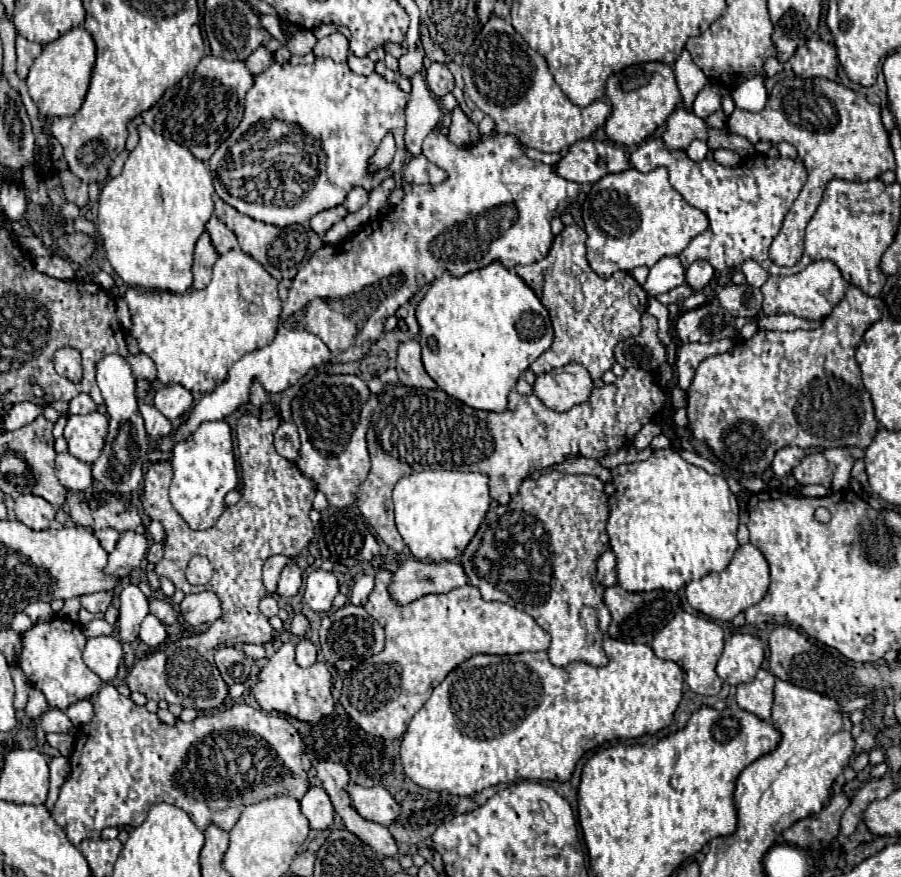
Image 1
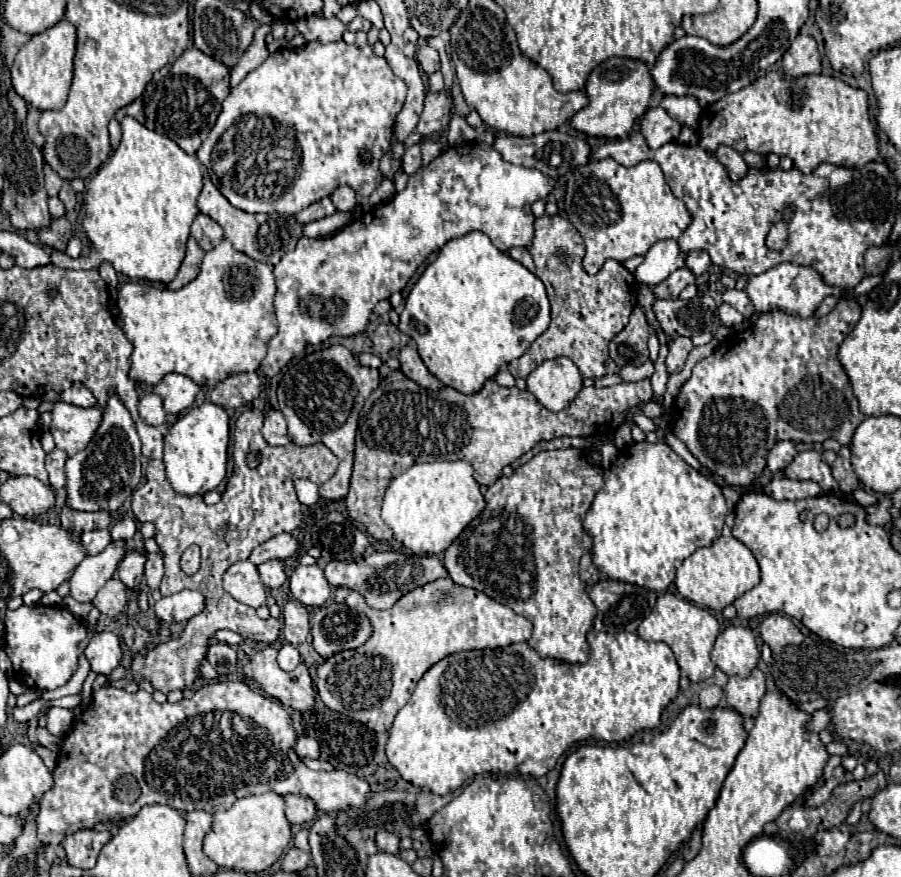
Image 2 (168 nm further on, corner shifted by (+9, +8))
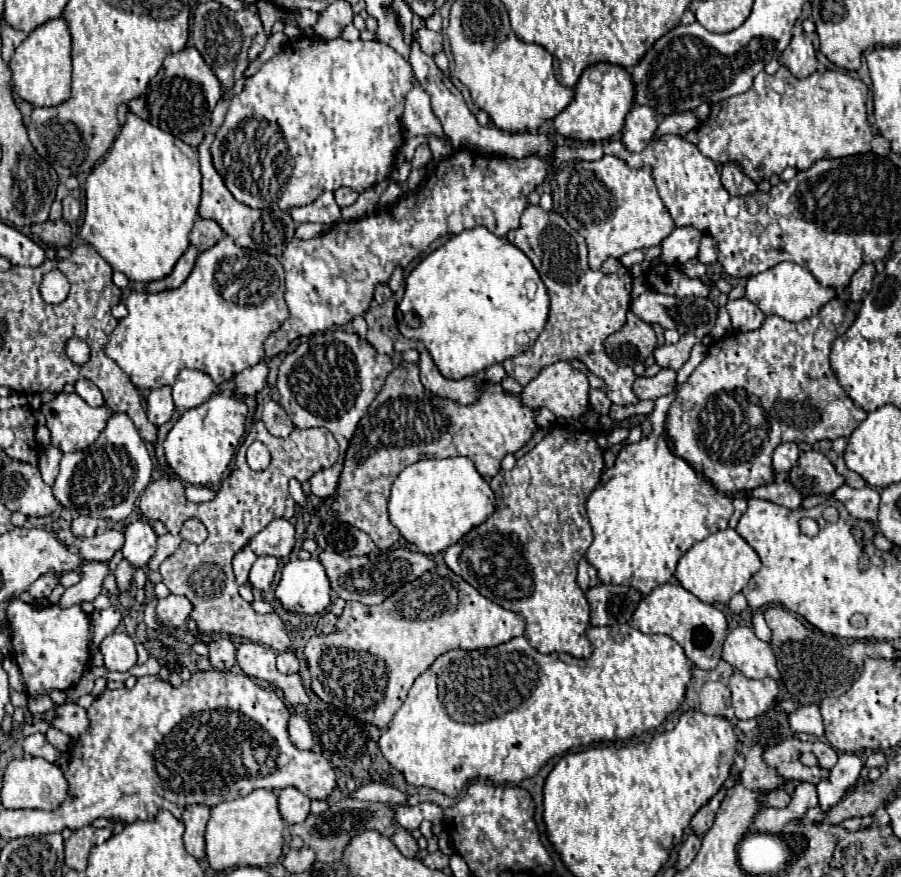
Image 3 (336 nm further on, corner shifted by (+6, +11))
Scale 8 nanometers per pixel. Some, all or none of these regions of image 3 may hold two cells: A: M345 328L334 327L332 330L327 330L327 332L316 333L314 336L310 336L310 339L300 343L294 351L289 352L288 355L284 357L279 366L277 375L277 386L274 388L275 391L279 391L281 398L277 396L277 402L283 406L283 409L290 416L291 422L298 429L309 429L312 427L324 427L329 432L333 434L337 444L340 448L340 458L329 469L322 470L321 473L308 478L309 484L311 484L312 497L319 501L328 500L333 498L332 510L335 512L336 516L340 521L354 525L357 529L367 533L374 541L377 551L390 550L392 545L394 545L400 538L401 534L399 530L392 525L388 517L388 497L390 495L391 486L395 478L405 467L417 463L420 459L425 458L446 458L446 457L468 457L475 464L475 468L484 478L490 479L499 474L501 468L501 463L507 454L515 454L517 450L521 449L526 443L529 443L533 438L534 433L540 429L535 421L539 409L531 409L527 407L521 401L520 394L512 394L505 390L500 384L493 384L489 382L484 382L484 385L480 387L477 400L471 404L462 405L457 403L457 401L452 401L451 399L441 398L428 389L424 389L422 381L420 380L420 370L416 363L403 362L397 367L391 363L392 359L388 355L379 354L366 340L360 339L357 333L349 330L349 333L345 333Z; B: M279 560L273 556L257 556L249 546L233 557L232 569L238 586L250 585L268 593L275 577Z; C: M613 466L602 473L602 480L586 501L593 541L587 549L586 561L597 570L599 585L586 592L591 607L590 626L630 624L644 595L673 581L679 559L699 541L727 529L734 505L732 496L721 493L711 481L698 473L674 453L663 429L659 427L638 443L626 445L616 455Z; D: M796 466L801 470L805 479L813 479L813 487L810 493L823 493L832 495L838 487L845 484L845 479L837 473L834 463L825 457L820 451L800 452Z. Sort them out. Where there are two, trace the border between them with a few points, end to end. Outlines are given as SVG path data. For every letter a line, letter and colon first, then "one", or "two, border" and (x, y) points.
A: two, border (393, 367), (386, 376), (378, 393), (358, 421), (356, 429), (348, 442), (333, 497)
B: two, border (257, 556), (248, 573), (248, 582), (250, 584)
C: two, border (600, 582), (602, 581), (606, 584), (629, 584), (643, 595)
D: one

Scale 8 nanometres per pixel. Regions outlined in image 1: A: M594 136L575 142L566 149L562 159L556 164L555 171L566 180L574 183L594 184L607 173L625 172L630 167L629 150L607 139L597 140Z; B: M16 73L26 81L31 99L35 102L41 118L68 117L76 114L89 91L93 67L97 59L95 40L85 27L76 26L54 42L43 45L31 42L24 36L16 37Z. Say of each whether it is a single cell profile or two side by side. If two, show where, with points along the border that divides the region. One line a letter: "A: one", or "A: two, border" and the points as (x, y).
A: one
B: two, border (44, 47), (28, 69), (26, 80)

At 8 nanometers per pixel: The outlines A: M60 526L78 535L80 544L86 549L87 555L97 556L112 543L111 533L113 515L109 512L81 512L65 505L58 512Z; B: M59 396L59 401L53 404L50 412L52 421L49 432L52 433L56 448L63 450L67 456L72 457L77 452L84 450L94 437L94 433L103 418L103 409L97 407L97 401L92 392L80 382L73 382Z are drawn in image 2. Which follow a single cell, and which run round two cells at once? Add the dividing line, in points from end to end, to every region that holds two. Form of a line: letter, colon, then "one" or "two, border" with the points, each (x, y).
A: two, border (108, 529), (84, 530), (77, 534)
B: two, border (59, 401), (63, 400), (81, 407), (96, 406)

